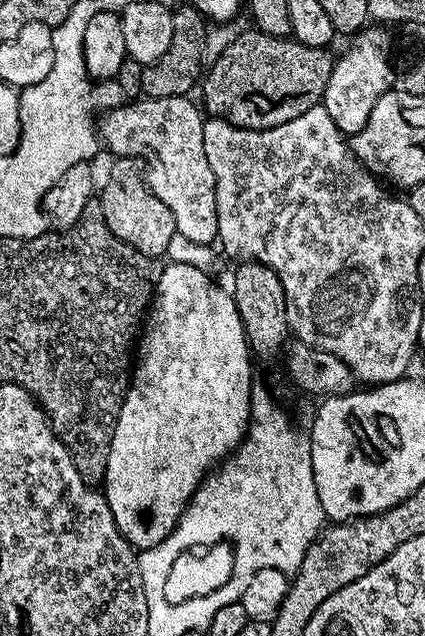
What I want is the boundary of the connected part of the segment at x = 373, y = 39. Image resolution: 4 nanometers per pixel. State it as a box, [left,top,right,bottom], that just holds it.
[322,23,393,135]

